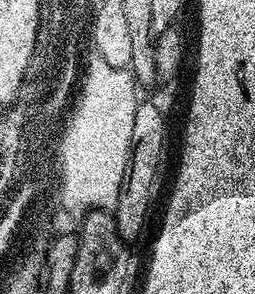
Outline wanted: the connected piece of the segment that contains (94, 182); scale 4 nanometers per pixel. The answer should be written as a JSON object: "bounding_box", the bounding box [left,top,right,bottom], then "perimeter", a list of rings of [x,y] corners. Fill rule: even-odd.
{"bounding_box":[61,60,140,211],"perimeter":[[[100,60],[91,66],[79,108],[75,111],[71,126],[68,126],[67,137],[63,139],[61,164],[63,166],[63,198],[66,199],[64,211],[114,211],[118,200],[117,191],[122,188],[124,179],[119,176],[118,178],[105,178],[104,174],[109,170],[123,172],[128,167],[132,150],[130,136],[133,131],[134,112],[140,103],[140,99],[135,98],[135,89],[137,89],[137,83],[130,69],[113,68],[113,64],[105,64],[105,60]]]}

